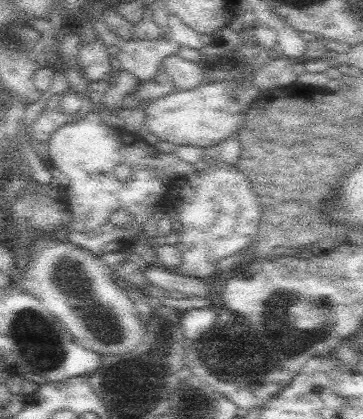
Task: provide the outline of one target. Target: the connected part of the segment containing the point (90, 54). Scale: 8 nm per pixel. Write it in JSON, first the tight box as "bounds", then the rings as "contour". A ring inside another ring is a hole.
{"bounds":[79,38,112,82],"contour":[[[100,38],[81,47],[79,63],[89,82],[105,79],[106,74],[112,71],[110,56],[108,47],[104,46],[104,42]]]}

